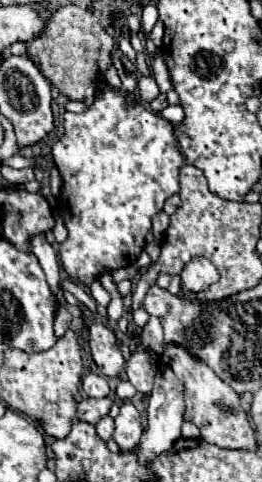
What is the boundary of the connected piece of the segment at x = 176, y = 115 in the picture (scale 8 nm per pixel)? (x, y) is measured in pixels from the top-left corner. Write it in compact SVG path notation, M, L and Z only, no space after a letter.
M167 104L167 106L159 112L159 116L163 116L165 120L169 120L171 124L179 124L179 122L183 120L183 108L177 106L177 104Z

